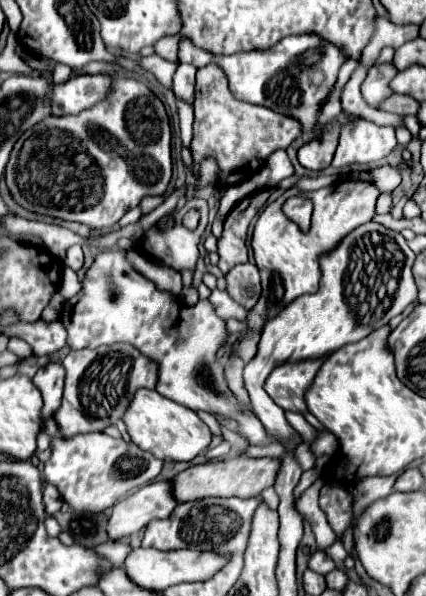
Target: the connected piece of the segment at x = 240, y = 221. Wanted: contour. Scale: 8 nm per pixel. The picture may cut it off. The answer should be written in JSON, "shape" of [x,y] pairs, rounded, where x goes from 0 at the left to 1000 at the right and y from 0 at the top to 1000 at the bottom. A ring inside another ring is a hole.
{"shape":[[[622,315],[613,322],[599,322],[580,332],[570,332],[542,359],[523,372],[523,396],[514,399],[514,453],[533,460],[547,446],[580,440],[580,383],[599,359],[622,346],[627,332],[636,329],[636,315]]]}

